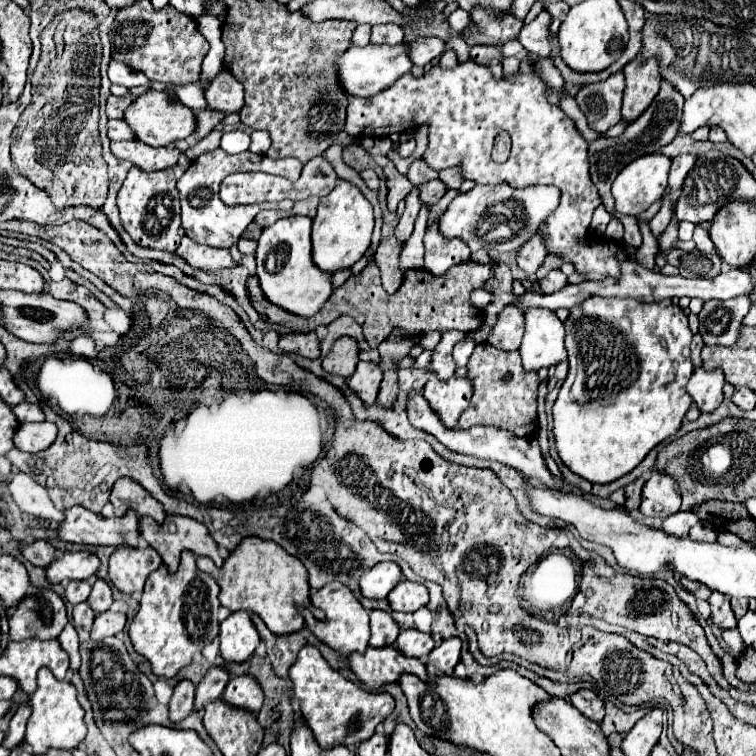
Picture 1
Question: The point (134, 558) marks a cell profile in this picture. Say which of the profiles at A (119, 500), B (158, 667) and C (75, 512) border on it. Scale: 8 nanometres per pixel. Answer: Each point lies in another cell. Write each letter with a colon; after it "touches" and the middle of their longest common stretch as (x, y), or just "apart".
A: apart
B: touches (151, 573)
C: touches (127, 545)

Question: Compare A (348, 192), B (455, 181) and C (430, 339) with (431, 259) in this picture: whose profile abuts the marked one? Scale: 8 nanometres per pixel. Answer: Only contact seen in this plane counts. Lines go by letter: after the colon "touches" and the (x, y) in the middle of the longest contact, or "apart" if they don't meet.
A: apart
B: apart
C: apart

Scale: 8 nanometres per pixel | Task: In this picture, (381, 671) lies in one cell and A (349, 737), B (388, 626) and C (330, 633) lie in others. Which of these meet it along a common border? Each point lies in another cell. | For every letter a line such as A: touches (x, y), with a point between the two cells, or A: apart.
A: touches (366, 688)
B: touches (381, 645)
C: touches (358, 651)

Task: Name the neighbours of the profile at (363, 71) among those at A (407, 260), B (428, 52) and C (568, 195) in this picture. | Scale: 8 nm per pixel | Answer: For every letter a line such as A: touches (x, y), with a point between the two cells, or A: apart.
A: apart
B: touches (410, 54)
C: touches (382, 90)

